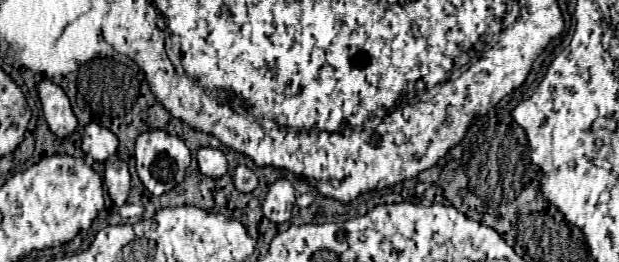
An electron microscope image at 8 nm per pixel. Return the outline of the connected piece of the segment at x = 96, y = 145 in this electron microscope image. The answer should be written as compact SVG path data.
M89 123L83 127L81 149L85 155L91 155L95 161L107 161L117 151L117 137L97 123Z

